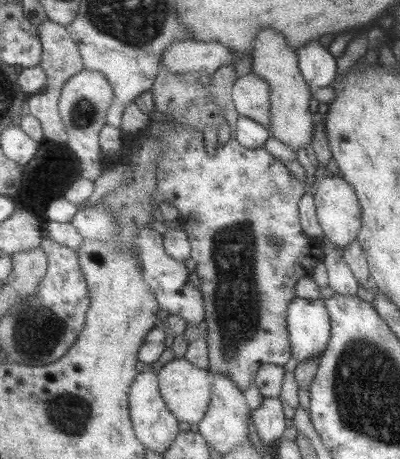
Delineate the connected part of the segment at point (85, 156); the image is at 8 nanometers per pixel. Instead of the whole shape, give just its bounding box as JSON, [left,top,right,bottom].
[57,69,113,182]

